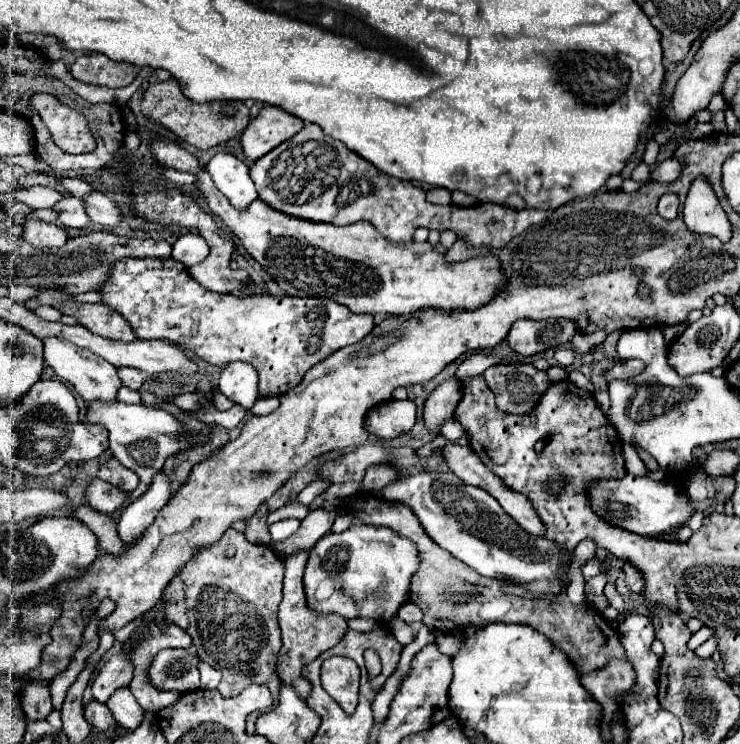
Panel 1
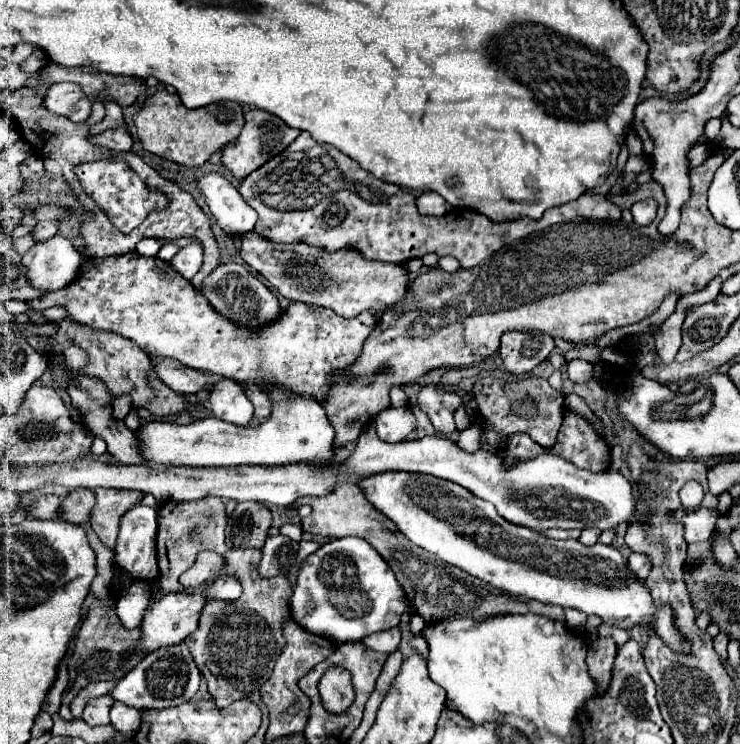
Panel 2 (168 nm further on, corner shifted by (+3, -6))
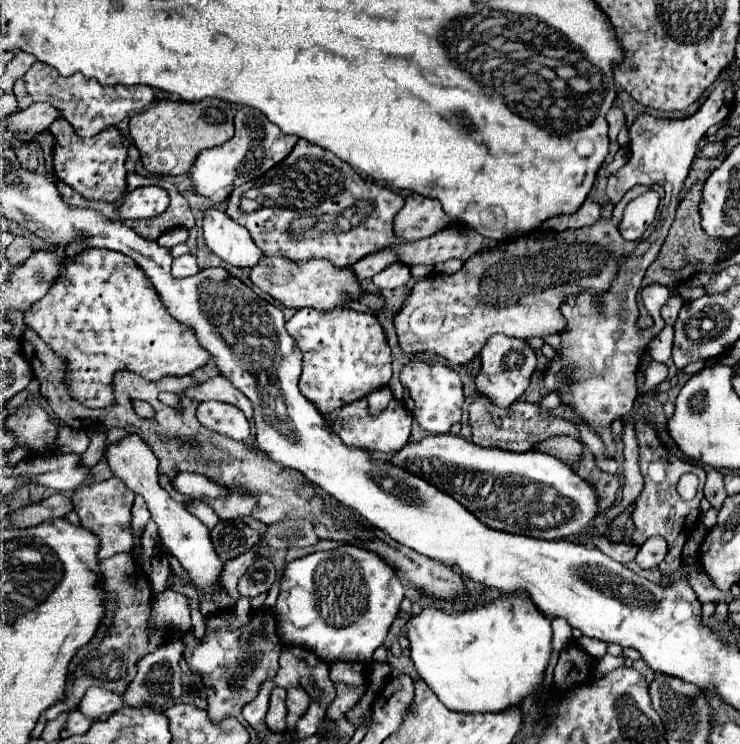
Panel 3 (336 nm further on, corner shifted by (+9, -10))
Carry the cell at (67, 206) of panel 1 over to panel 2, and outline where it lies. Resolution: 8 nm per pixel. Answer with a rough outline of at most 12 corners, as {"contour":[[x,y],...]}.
{"contour":[[57,220],[37,222],[31,230],[35,242],[57,234]]}

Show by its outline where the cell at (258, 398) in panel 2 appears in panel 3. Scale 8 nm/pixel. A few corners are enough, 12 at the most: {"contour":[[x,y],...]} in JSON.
{"contour":[[225,376],[189,386],[199,402],[233,404],[253,420],[251,402]]}

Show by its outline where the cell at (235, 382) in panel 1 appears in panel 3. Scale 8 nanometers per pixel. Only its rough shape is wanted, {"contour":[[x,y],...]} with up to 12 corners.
{"contour":[[201,402],[197,418],[209,430],[249,440],[249,420],[223,402]]}

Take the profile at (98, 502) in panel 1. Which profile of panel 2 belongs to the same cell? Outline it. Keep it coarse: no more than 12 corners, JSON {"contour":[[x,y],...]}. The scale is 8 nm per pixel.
{"contour":[[73,490],[59,516],[73,524],[89,522],[93,490]]}

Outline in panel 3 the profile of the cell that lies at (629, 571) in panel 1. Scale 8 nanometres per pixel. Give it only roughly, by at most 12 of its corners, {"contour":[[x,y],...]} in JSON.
{"contour":[[649,538],[637,552],[641,570],[655,568],[667,554],[663,538]]}

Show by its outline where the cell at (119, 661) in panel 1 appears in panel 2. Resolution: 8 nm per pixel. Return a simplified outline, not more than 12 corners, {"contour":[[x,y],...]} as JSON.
{"contour":[[111,696],[91,700],[83,710],[89,726],[109,724]]}

